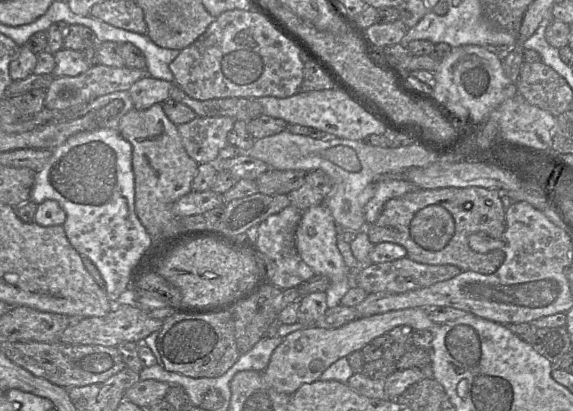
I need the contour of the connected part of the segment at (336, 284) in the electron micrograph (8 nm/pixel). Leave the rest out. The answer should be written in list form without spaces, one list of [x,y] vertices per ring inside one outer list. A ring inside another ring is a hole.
[[[324,203],[302,212],[301,220],[295,231],[295,242],[301,258],[311,267],[315,275],[322,275],[329,279],[330,286],[325,292],[328,308],[340,305],[344,295],[356,285],[354,285],[354,273],[345,264],[337,247],[337,225]]]

